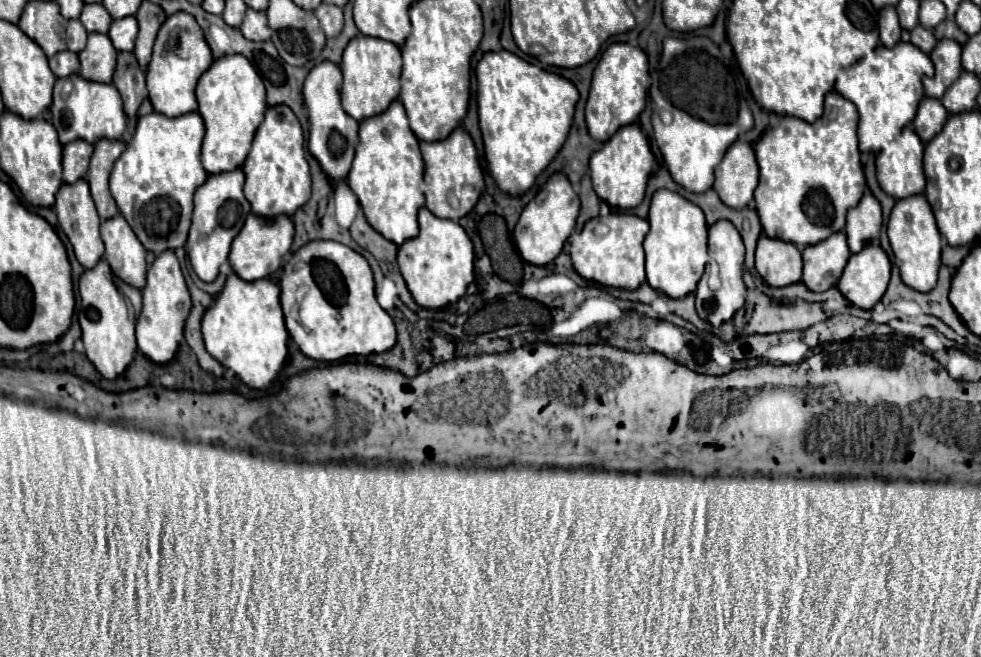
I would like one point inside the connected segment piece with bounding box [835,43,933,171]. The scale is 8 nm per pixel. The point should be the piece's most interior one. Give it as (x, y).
(885, 85)

